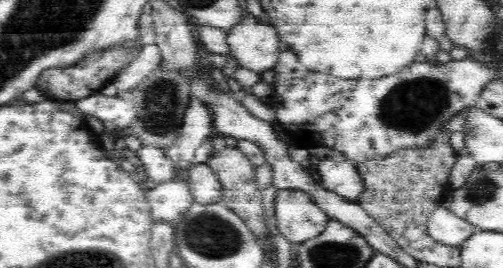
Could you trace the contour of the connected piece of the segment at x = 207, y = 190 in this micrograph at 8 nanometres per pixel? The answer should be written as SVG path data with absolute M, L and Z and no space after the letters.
M207 163L188 168L191 195L195 203L213 204L222 201L222 186Z

